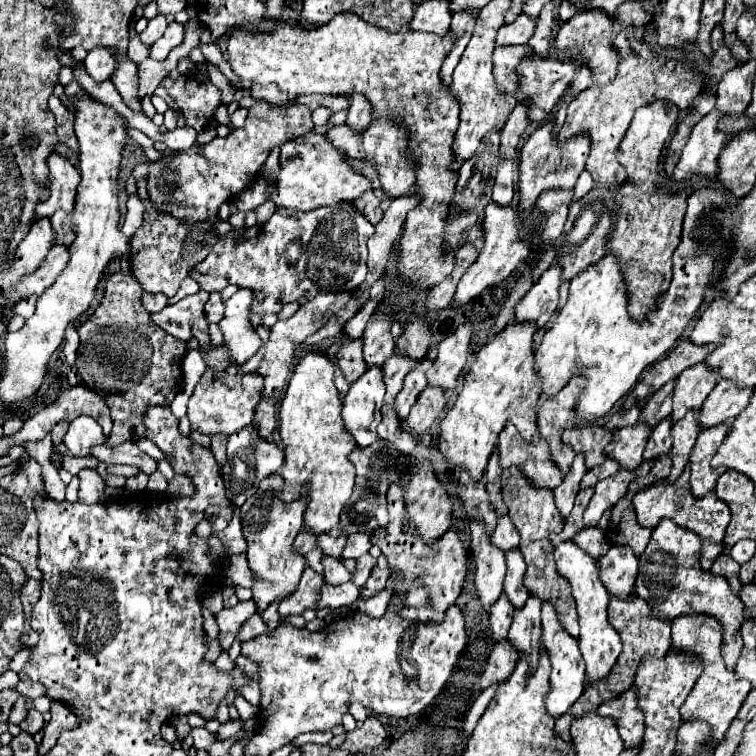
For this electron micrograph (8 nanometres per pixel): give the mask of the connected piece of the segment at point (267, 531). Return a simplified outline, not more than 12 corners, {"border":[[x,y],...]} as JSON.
{"border":[[273,473],[241,507],[261,613],[305,569],[293,541],[307,501],[283,505]]}

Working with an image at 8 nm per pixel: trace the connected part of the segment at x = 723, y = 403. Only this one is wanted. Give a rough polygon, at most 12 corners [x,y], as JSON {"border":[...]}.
{"border":[[721,379],[703,403],[699,423],[735,419],[755,387]]}

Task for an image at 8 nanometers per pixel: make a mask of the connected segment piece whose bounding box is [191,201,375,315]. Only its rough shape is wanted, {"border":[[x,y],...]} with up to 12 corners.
{"border":[[349,203],[277,209],[218,239],[191,277],[279,313],[367,275],[373,223]]}

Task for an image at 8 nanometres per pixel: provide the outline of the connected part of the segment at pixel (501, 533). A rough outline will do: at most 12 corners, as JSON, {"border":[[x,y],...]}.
{"border":[[507,513],[491,537],[503,551],[519,545],[519,531]]}

